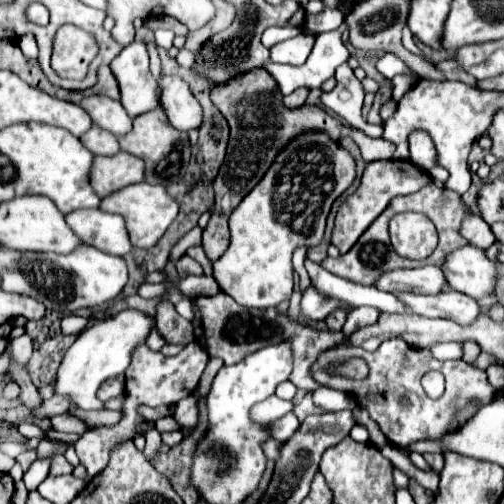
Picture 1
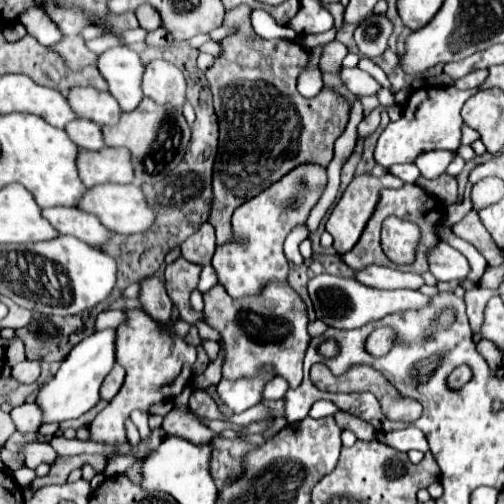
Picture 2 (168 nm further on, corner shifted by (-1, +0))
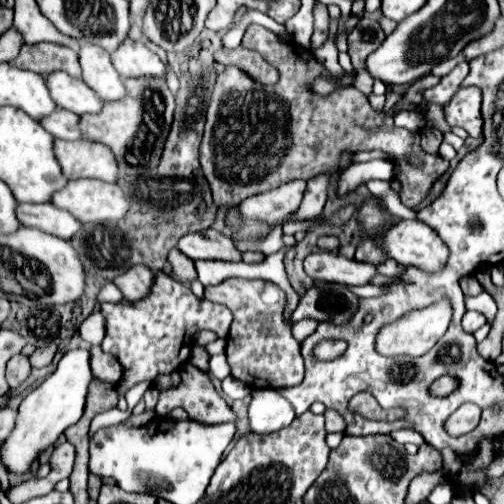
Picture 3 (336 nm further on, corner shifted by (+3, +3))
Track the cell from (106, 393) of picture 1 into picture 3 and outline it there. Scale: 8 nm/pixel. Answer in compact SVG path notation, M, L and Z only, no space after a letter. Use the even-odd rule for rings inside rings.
M92 347L90 349L92 357L90 357L90 365L92 365L92 373L96 379L104 381L104 383L112 383L116 385L122 377L122 367L116 361L116 357L104 353L100 347Z

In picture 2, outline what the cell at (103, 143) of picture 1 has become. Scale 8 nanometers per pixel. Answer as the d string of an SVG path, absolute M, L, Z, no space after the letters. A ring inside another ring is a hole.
M76 118L72 120L72 124L68 124L68 128L64 128L66 134L70 136L70 140L86 150L102 150L104 148L104 138L102 138L102 130L98 124L94 124L92 120L84 120L84 118Z

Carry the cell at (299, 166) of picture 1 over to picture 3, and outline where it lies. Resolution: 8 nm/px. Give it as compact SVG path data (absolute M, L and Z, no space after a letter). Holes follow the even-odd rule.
M296 179L290 183L284 183L272 191L252 195L244 199L238 209L248 219L258 219L264 223L278 223L290 213L298 211L302 197L306 191L306 181Z

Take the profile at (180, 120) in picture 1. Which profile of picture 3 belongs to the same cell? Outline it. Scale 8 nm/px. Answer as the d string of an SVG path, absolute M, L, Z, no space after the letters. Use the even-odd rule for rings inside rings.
M126 39L124 45L112 53L112 59L122 77L156 77L166 81L168 67L140 41Z

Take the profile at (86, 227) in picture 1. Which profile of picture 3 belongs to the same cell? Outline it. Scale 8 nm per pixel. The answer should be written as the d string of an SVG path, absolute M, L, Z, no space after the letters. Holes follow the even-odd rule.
M22 203L18 205L16 215L20 217L22 225L36 227L40 231L52 233L62 239L72 239L82 227L82 223L72 213L58 209L52 203L42 203L42 205Z

